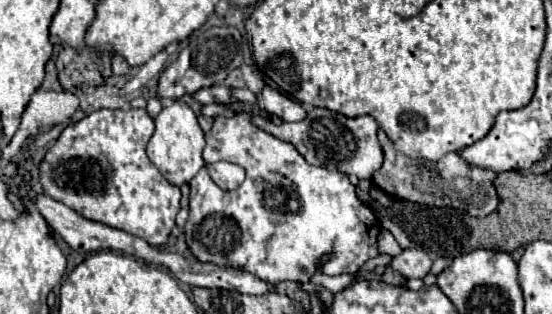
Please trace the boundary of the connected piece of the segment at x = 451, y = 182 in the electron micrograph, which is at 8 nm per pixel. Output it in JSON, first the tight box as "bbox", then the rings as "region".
{"bbox":[372,128,498,216],"region":[[[382,128],[378,130],[378,140],[384,152],[384,164],[372,176],[372,180],[386,194],[394,198],[426,204],[426,206],[450,206],[450,208],[466,210],[472,216],[488,216],[490,212],[496,210],[498,196],[486,172],[480,168],[468,166],[466,162],[462,162],[458,154],[446,154],[438,162],[430,162],[430,160],[418,162],[418,160],[406,158],[404,154],[398,154]]]}

